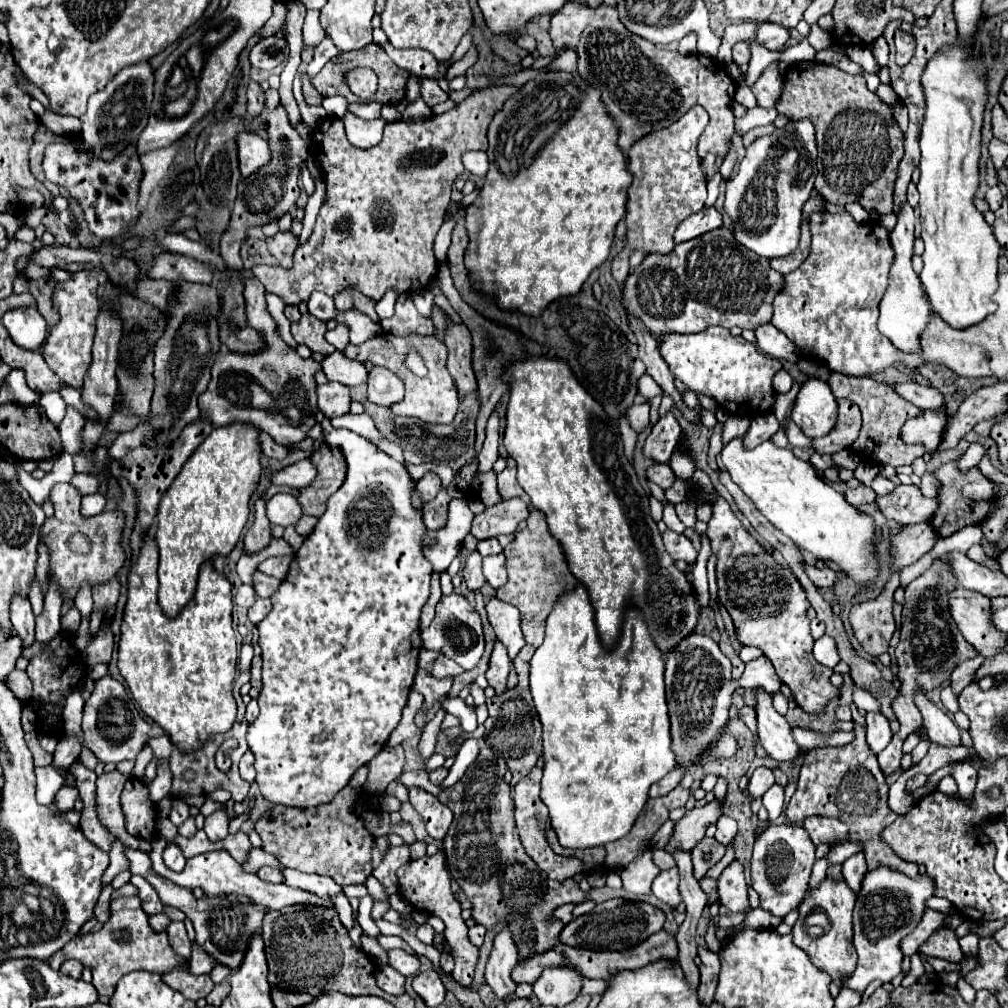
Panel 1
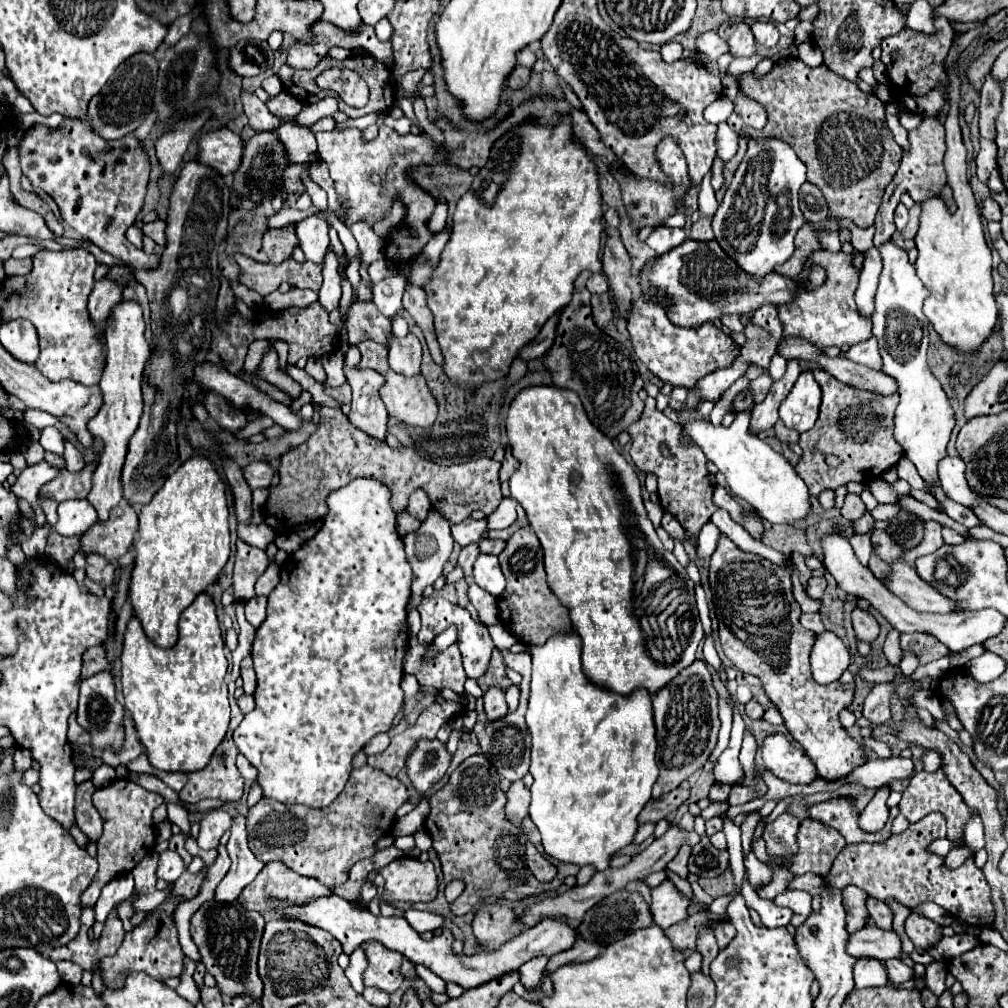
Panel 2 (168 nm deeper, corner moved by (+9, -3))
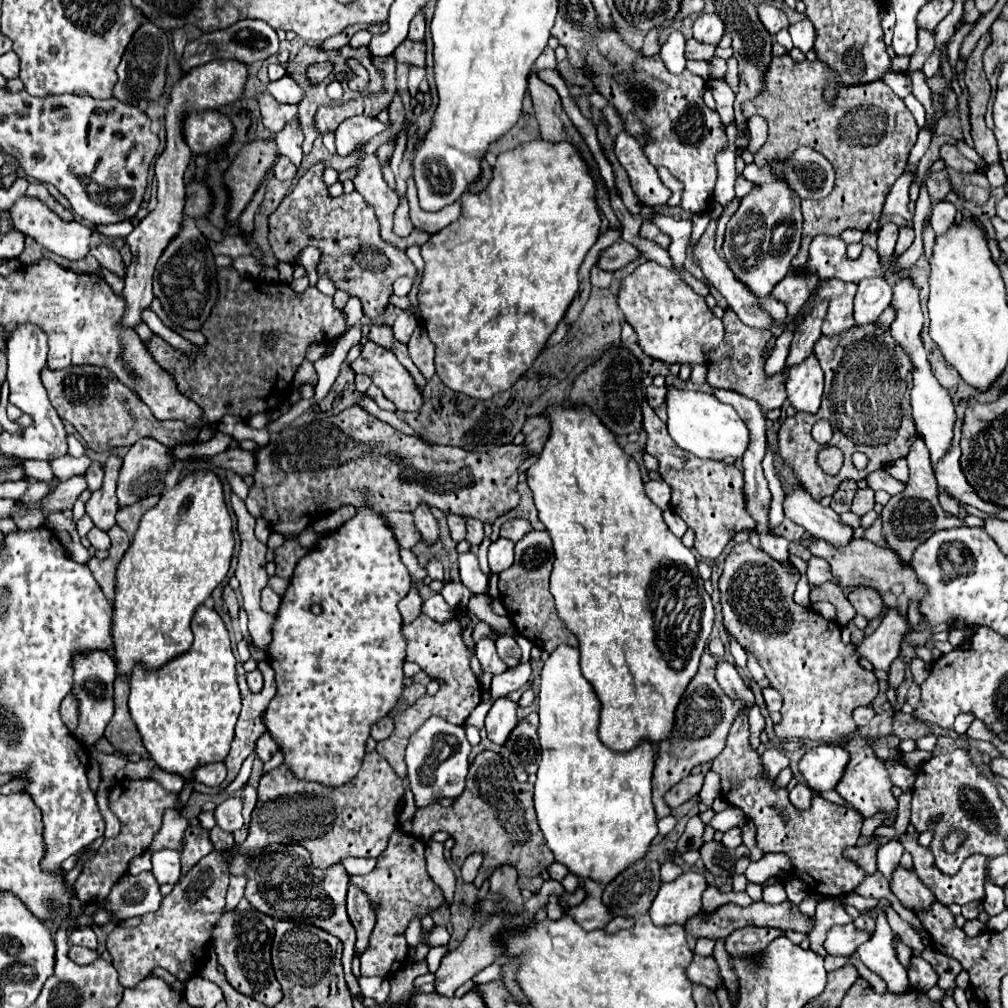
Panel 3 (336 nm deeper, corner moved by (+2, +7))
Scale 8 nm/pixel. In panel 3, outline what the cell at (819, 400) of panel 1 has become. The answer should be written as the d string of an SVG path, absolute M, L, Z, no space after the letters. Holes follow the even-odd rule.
M813 354L801 364L787 368L785 384L787 384L787 398L795 410L811 414L819 410L823 394L823 370Z

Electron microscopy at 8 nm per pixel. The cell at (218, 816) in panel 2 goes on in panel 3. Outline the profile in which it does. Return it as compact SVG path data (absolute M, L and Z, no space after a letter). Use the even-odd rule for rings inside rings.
M231 796L227 800L223 800L217 810L215 810L215 818L217 818L217 826L221 826L227 832L235 832L243 826L243 800L239 796Z

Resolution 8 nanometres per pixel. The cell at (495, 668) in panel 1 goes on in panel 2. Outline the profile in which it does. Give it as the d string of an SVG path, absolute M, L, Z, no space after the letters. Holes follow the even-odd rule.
M490 686L484 694L484 710L488 720L502 718L508 712L506 700L504 700L504 690L500 686Z

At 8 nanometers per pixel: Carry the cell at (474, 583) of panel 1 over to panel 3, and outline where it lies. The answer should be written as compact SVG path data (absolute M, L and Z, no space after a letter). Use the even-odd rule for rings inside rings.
M463 516L463 520L467 526L467 540L471 542L473 548L477 548L483 540L483 522L477 518L471 518L471 516Z

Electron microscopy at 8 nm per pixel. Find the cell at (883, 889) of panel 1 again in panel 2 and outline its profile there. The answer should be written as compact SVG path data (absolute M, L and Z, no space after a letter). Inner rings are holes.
M892 958L892 960L880 960L880 962L882 962L884 970L886 970L888 980L892 980L892 982L906 982L906 980L910 980L912 974L914 974L912 968L904 966L904 962L898 960L898 958Z

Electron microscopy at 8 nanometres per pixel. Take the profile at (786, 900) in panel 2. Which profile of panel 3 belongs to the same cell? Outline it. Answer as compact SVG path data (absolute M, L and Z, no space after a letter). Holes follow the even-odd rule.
M781 884L763 886L763 900L769 904L779 904L785 900L785 888Z

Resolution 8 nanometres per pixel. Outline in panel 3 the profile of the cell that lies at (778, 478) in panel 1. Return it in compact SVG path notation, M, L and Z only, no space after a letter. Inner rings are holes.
M667 388L667 428L675 444L699 458L721 460L727 456L741 458L749 444L749 430L733 406L719 402L713 394L701 390Z

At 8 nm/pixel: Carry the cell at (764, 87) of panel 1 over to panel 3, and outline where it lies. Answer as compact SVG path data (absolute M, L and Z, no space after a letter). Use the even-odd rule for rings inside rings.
M751 116L749 118L749 132L751 132L751 138L749 138L749 146L747 150L751 154L757 154L759 148L765 144L767 140L767 122L761 118L761 116Z

